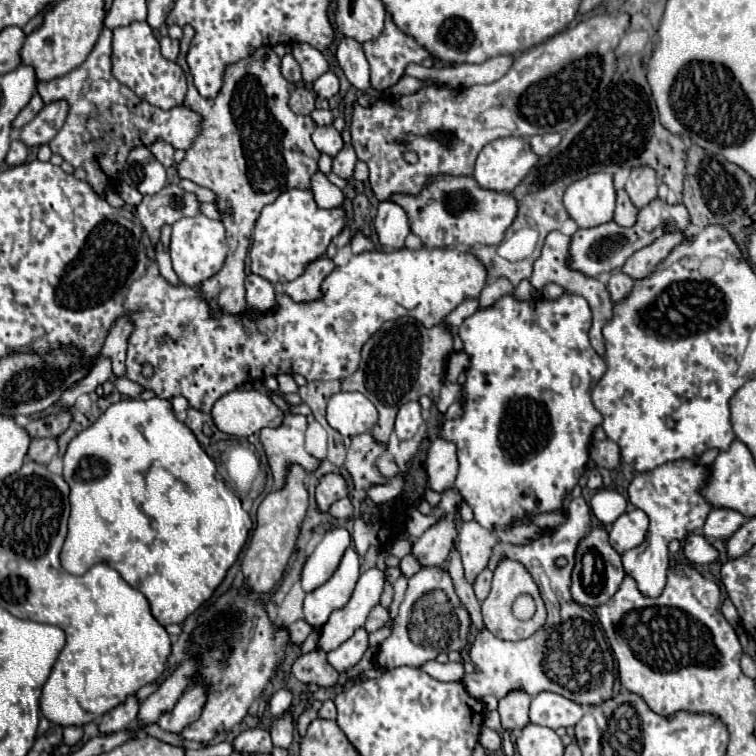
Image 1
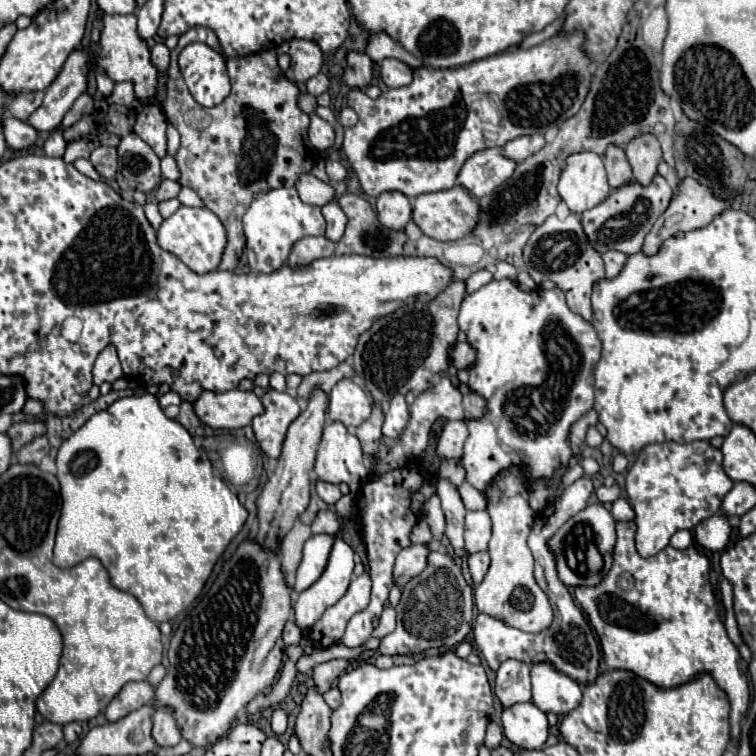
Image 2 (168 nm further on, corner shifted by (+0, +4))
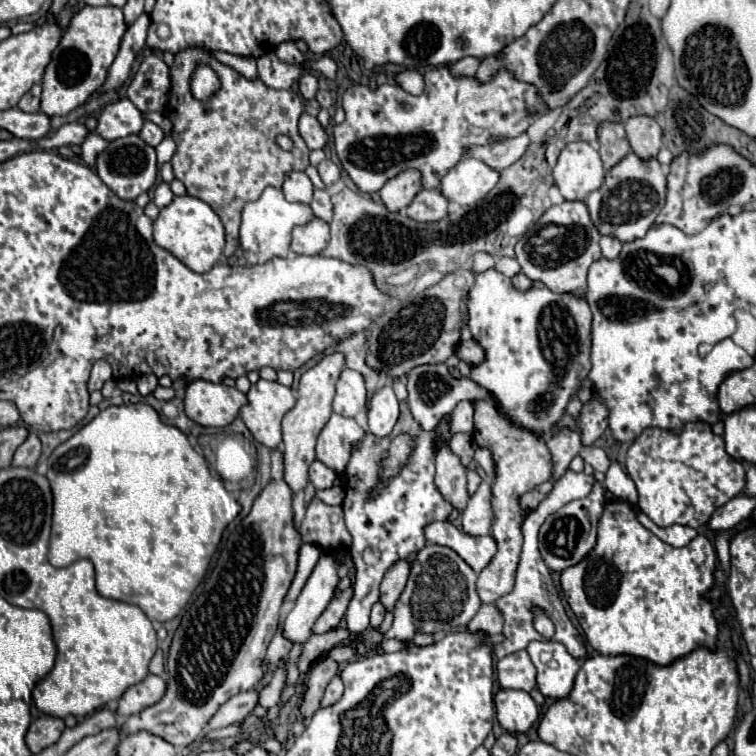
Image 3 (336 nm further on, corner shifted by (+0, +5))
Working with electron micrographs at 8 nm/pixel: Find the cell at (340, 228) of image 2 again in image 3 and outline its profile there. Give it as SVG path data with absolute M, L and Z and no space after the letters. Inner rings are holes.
M315 189L313 193L313 201L309 203L309 207L313 209L313 215L323 219L323 221L331 221L331 199L329 199L329 193L325 189Z

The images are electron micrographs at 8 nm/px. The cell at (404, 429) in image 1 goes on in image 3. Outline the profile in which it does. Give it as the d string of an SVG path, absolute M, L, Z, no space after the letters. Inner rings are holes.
M381 387L373 393L367 407L367 425L369 431L377 437L391 433L395 419L399 417L399 401L391 387Z

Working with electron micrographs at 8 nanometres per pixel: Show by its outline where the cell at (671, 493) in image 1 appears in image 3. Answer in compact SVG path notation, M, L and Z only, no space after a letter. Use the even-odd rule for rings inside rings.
M693 421L685 423L681 433L673 433L667 429L651 427L645 429L629 447L627 451L627 473L637 485L639 491L639 509L659 527L669 527L673 523L689 525L693 529L699 529L701 525L707 525L715 509L719 509L723 503L733 499L735 495L745 491L745 467L741 461L733 459L725 451L725 443L721 435L715 435L711 431L711 425L705 421Z

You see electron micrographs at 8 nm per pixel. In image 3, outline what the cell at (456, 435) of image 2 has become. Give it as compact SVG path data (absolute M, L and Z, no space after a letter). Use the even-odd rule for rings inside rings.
M461 401L451 413L451 433L473 433L473 401Z

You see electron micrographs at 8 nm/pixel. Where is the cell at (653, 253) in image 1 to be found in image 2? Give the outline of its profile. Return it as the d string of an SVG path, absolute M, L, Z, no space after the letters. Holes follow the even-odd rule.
M683 180L683 182L679 184L677 194L675 194L675 198L671 200L669 208L663 212L663 216L659 216L659 220L653 224L651 232L647 234L641 252L643 252L645 256L653 256L653 254L657 254L657 250L659 250L659 246L661 246L663 240L667 240L667 238L671 238L671 236L675 236L675 234L679 234L679 232L689 232L689 230L695 230L695 228L703 228L703 226L707 226L715 216L719 216L719 214L725 212L725 210L727 210L727 202L723 202L723 200L711 196L711 190L709 190L709 188L703 188L703 186L701 186L699 182L695 182L695 180Z

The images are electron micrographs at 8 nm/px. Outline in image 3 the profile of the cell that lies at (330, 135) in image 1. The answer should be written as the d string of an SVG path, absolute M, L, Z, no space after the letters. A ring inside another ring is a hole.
M303 113L299 119L299 133L309 149L323 149L323 145L327 143L327 133L319 125L317 117L311 117L307 113Z

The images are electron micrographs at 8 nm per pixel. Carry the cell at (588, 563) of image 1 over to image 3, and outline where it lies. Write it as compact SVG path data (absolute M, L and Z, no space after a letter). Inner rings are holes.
M595 483L593 491L587 497L563 505L559 511L551 513L545 519L545 523L539 529L539 551L549 569L563 571L579 563L579 559L583 559L583 555L587 555L587 551L595 547L595 527L599 523L599 515L603 513L603 501L605 487L601 483Z

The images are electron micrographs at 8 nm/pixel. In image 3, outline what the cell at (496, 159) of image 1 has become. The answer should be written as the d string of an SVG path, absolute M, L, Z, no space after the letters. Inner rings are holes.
M465 157L461 159L443 179L441 195L459 205L475 205L483 195L487 195L499 179L497 171L491 171L485 163Z

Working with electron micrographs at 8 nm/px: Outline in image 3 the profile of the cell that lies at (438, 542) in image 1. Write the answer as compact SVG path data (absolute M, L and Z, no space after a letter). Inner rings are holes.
M399 561L395 563L395 567L391 567L391 571L387 571L387 575L381 581L381 597L379 601L383 603L385 611L393 611L405 583L407 583L407 575L409 575L409 563L407 561Z

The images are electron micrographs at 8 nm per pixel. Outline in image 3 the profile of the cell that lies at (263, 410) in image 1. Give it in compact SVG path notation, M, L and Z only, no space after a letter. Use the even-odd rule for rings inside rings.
M195 379L187 385L183 401L187 417L195 423L205 427L225 427L239 415L247 397L235 387Z

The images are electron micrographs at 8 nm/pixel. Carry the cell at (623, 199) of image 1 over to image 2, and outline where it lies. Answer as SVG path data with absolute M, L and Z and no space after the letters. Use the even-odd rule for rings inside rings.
M609 148L607 156L603 160L605 160L605 170L607 170L607 180L613 190L617 190L625 184L631 184L631 180L633 180L631 166L621 148Z

